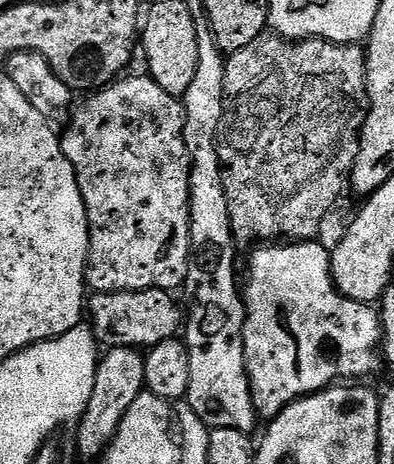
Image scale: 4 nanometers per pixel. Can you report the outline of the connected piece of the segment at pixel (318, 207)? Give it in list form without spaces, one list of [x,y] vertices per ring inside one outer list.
[[[260,34],[247,48],[228,55],[225,59],[225,115],[221,121],[221,135],[217,137],[217,151],[221,161],[223,192],[227,192],[227,212],[231,212],[233,240],[238,247],[252,247],[254,244],[273,244],[278,240],[307,242],[318,237],[321,221],[329,214],[329,209],[341,198],[341,193],[349,186],[349,177],[355,160],[359,156],[361,129],[369,111],[369,93],[365,90],[365,50],[357,44],[344,42],[324,42],[321,38],[307,38],[290,41],[279,34]]]

